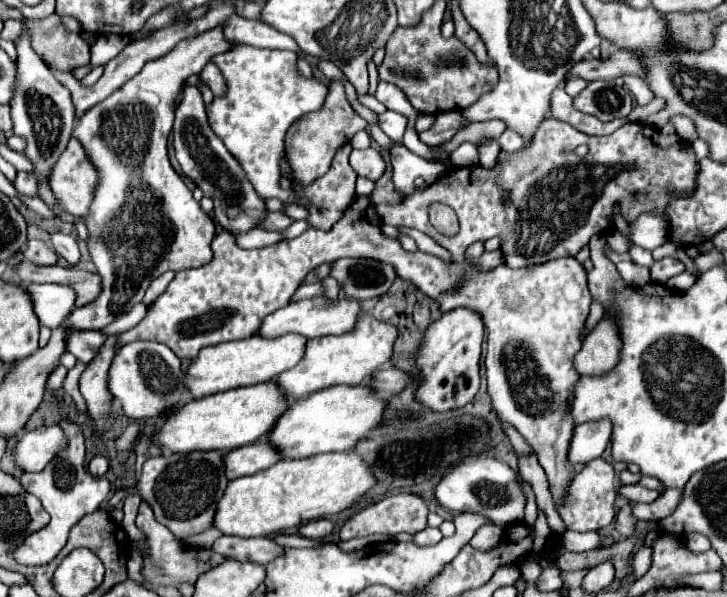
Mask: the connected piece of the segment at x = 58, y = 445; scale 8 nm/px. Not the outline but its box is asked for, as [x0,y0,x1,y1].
[16,426,66,472]

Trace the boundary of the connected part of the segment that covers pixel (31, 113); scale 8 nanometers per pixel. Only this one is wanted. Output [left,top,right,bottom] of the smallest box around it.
[10,32,74,178]

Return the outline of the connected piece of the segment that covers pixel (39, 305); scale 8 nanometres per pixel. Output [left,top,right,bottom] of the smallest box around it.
[26,284,76,330]

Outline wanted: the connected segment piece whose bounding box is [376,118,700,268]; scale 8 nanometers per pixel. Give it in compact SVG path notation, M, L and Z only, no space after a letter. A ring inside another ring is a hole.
M546 118L538 128L530 146L520 152L504 154L500 152L498 166L494 170L476 168L452 168L446 170L434 184L426 190L414 190L410 196L402 198L398 204L381 204L376 210L383 224L395 227L416 228L430 238L434 238L440 246L444 246L450 254L462 254L476 240L488 240L492 236L500 236L500 250L510 268L522 268L532 264L542 264L560 256L574 256L582 250L594 234L612 232L614 230L614 202L620 204L622 218L632 224L638 214L656 212L664 224L668 226L666 206L680 196L690 196L698 178L698 158L692 146L678 134L662 134L658 128L652 128L644 122L628 122L616 132L608 136L588 136L578 132L566 122ZM578 144L588 146L588 154L584 158L576 156L572 150ZM502 190L510 190L510 204L502 204ZM444 202L458 214L460 232L456 236L442 236L430 226L428 220L428 204Z

